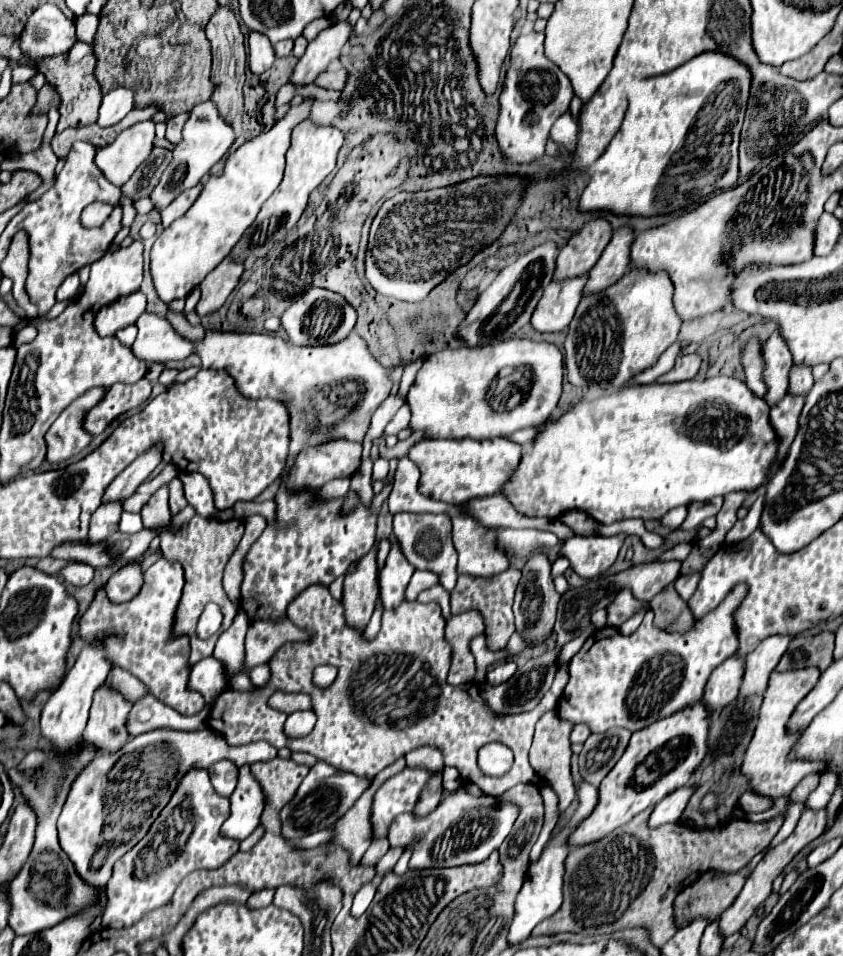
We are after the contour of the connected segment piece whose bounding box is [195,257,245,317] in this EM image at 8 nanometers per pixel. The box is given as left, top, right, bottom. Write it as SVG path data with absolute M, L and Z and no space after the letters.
M227 257L203 279L203 283L199 285L201 287L201 301L195 307L199 317L217 311L227 301L231 291L237 287L243 269L245 269L245 263Z

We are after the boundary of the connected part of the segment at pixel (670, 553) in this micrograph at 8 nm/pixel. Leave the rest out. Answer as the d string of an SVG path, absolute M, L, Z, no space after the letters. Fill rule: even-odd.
M678 543L673 546L671 549L665 551L658 560L669 561L669 560L678 560L683 562L692 550L693 545L691 543Z

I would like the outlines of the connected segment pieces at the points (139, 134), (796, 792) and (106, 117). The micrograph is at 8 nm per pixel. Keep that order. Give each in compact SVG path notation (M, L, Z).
M143 121L119 133L119 137L97 151L95 163L103 175L123 187L135 169L149 157L155 139L155 123Z
M817 773L807 775L807 777L805 777L805 779L791 791L791 799L793 799L793 801L801 801L801 803L805 803L807 795L817 787L817 783L819 783L819 775L817 775Z
M129 87L111 89L111 91L103 97L97 125L101 125L101 127L111 127L111 125L119 123L119 121L135 107L133 95L135 95L135 91L129 89Z

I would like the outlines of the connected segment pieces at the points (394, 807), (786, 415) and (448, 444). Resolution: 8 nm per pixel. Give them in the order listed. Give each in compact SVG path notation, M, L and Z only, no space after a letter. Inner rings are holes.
M405 767L403 773L391 777L383 787L375 793L373 799L373 831L375 839L383 839L387 835L387 827L399 813L411 813L415 809L419 791L427 783L431 773L417 771Z
M787 393L779 403L771 405L771 425L775 427L781 445L779 445L779 455L787 453L789 445L793 443L793 437L799 427L799 413L803 409L803 397L801 395L791 395Z
M495 437L495 439L485 439L485 441L475 441L475 439L459 439L459 441L447 441L447 439L425 439L421 443L417 443L409 455L407 455L413 463L417 463L417 467L421 469L421 481L419 481L419 489L423 489L423 493L427 493L427 497L435 497L437 501L451 501L455 505L467 503L475 497L489 497L495 493L501 493L501 489L505 487L505 483L511 479L511 473L515 471L515 467L521 461L521 447L513 441L507 441L503 437Z

